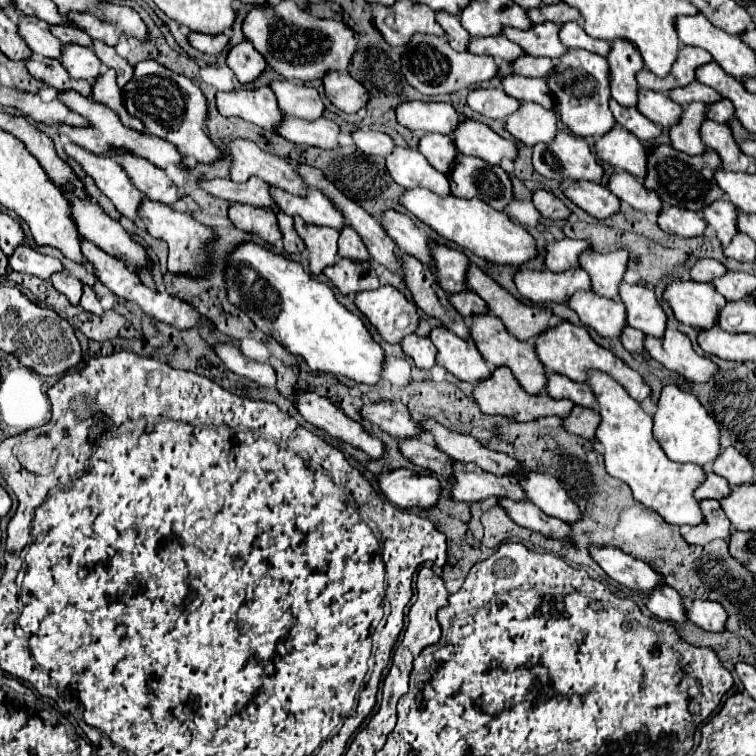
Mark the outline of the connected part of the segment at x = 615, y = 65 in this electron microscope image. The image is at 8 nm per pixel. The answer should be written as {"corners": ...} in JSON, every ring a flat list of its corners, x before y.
{"corners":[[615,40,607,56,611,68,611,96,625,108,637,106,637,72,643,68,641,54,629,40]]}

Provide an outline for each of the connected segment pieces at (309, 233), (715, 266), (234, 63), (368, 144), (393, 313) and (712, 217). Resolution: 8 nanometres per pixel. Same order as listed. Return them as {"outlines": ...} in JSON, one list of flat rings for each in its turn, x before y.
{"outlines":[[[299,216,295,220,295,230,307,246,309,252,309,270,311,274,321,274,323,268,335,264,337,260,337,238,339,232,335,228,321,228,315,224,305,224]],[[699,260,693,268,691,268,691,278,697,282,713,282,717,276,723,276,727,272,727,268,717,262,717,260]],[[243,40,241,44,237,44,235,48,229,50,227,54,227,66,235,72,237,80,241,84,253,84,263,72,265,72,265,58,253,48,253,44,249,44,247,40]],[[361,128,361,130,353,132,353,140,365,154,383,156,383,158,389,156,389,152,393,152,393,148,395,148,395,142,391,136,387,136,383,132,373,132,369,128]],[[393,286,359,292,355,296,355,306,389,344,399,344,407,334,415,332,419,322,415,304]],[[717,200,707,206,703,210,703,218,717,232,717,238,723,246,727,246,729,240,733,240,737,234,737,208,733,208,729,200]]]}

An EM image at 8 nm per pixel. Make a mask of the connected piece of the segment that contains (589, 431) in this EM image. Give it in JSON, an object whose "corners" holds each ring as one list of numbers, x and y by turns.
{"corners":[[575,406,571,410,569,416,561,418,563,420,563,428,571,434,583,436,583,438,595,438,595,428,599,422,599,414,593,408,585,408,585,406]]}

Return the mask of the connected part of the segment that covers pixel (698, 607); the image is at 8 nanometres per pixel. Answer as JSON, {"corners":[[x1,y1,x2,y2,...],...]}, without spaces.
{"corners":[[695,600,691,608,687,608,687,616,691,622,695,622,699,628,709,632,723,632,727,612,721,604,709,602,709,600]]}

